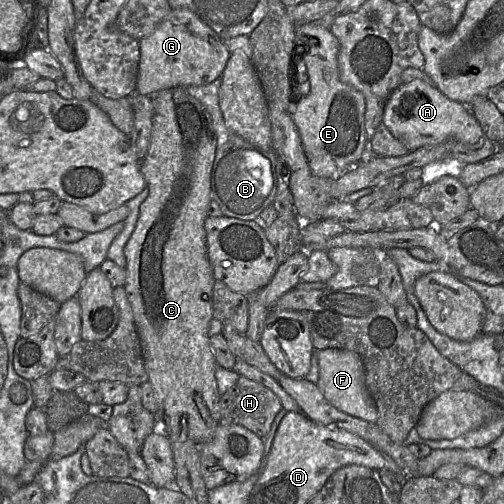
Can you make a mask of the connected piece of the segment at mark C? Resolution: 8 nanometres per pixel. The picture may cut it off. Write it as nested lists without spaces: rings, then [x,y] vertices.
[[[186,87],[156,92],[152,97],[154,115],[148,152],[140,171],[149,190],[139,208],[138,220],[127,241],[124,289],[131,304],[139,335],[144,365],[159,407],[158,427],[170,441],[193,440],[201,444],[212,439],[220,420],[220,398],[215,371],[217,362],[209,343],[209,323],[213,318],[215,278],[207,255],[204,228],[206,208],[211,198],[210,177],[216,155],[217,135],[210,113],[191,96]]]

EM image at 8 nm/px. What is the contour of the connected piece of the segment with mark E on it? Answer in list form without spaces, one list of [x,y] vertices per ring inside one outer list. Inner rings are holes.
[[[308,22],[296,26],[293,49],[294,73],[301,72],[301,92],[295,104],[291,101],[293,121],[300,134],[310,169],[318,176],[335,179],[361,161],[368,137],[365,128],[366,101],[364,95],[340,79],[338,67],[339,41],[330,28]],[[297,43],[303,46],[296,52]]]

